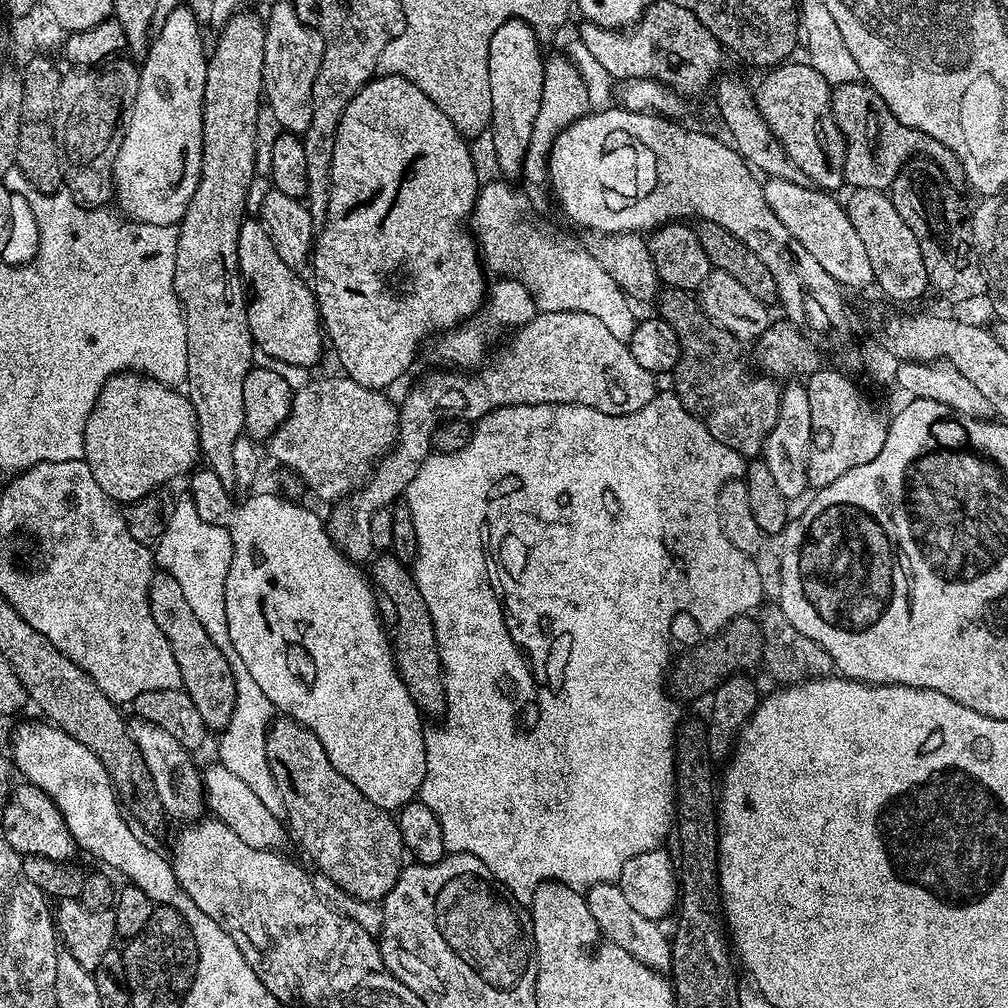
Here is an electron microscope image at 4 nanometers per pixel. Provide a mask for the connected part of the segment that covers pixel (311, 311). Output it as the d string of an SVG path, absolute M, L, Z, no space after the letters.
M256 218L245 219L238 234L238 262L240 275L250 289L248 325L259 351L282 362L311 369L320 360L320 351L326 348L326 337L320 322L316 297L297 269L286 266L268 236L268 230Z

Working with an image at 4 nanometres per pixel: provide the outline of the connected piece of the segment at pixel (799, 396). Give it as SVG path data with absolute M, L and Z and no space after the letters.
M784 384L780 393L780 409L777 418L764 438L762 458L766 466L770 466L770 474L774 474L774 483L782 490L785 501L792 502L803 492L809 491L808 486L808 447L812 441L810 430L810 398L807 387L800 384Z

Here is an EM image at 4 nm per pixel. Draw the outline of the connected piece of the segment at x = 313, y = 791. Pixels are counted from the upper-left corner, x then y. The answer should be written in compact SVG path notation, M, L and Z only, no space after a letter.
M273 719L266 738L266 758L282 794L287 827L300 839L315 867L342 890L363 900L383 901L406 864L404 839L393 813L366 799L330 762L322 742L297 720Z

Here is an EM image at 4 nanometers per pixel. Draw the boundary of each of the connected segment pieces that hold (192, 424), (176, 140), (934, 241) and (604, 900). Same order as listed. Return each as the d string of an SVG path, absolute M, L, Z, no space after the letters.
M129 370L110 377L104 383L84 431L83 459L94 474L94 482L98 482L108 497L117 502L140 500L146 494L163 489L167 480L183 472L191 473L197 467L196 459L200 460L202 456L200 427L196 424L196 411L192 408L191 399L183 391L161 383L151 375L135 376L134 373Z
M186 7L176 8L174 11L167 13L165 20L168 21L164 25L162 25L163 23L159 25L158 31L149 43L147 55L143 57L143 60L145 59L144 64L139 65L140 89L132 107L132 114L128 117L128 126L124 129L124 137L122 138L122 146L118 150L118 158L114 162L114 178L116 179L114 200L115 203L120 203L121 209L119 208L119 211L129 220L136 220L139 224L153 224L154 226L179 225L180 219L186 214L186 206L198 186L202 144L202 110L204 109L204 91L206 90L206 74L208 73L208 56L206 55L206 48L204 52L204 40L200 37L201 25L194 13Z
M927 158L909 159L897 172L890 189L890 195L902 222L914 230L918 246L922 250L922 262L926 262L926 274L929 285L937 288L948 300L972 300L975 296L983 297L986 292L986 277L982 267L982 256L972 239L972 226L969 217L964 216L957 189L942 174L942 170Z
M619 883L593 884L587 889L586 899L590 914L594 914L594 922L598 922L602 934L607 940L614 942L614 946L622 946L622 950L626 950L630 958L642 962L642 966L650 970L661 974L673 971L672 941L669 933L664 933L657 921L642 918L642 914L638 914L638 910L630 906L626 894L622 894Z

